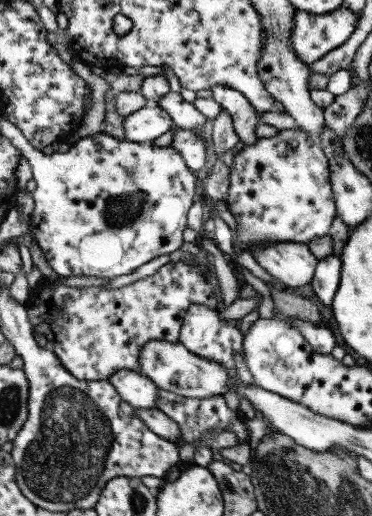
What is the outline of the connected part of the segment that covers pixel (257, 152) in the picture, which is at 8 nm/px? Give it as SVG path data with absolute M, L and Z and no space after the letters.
M299 129L279 130L273 137L257 139L247 147L238 147L229 170L226 208L235 219L236 241L242 252L250 253L249 249L278 241L307 244L312 239L325 236L336 217L328 170L329 163L318 141L307 137Z

